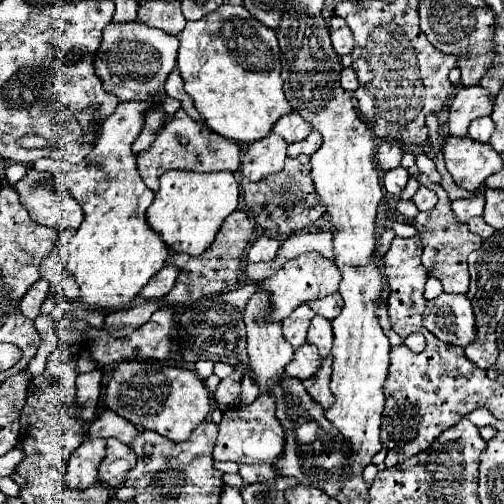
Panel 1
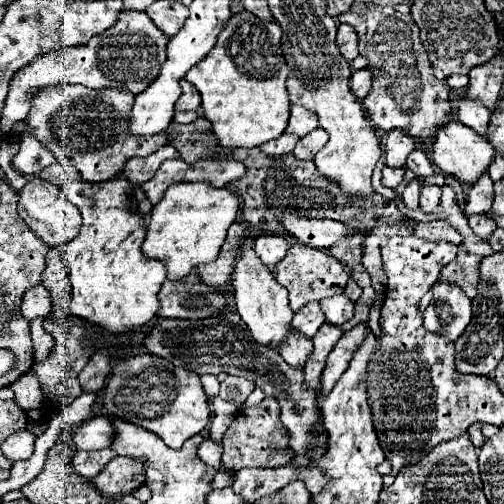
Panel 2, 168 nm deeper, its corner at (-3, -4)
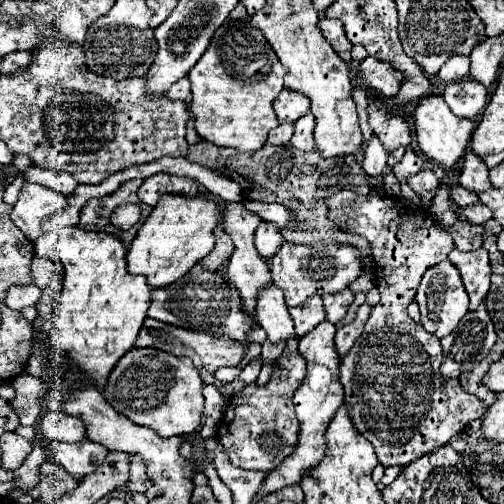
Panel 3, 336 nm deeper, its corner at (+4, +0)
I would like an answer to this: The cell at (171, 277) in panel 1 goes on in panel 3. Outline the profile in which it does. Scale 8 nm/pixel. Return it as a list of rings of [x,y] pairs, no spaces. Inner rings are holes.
[[[199,263],[169,287],[153,289],[153,299],[147,315],[175,327],[207,331],[215,337],[229,337],[231,341],[239,343],[247,343],[247,335],[255,327],[255,319],[241,313],[241,297],[237,289],[233,289],[233,285],[229,285],[229,281],[219,271],[209,271]]]

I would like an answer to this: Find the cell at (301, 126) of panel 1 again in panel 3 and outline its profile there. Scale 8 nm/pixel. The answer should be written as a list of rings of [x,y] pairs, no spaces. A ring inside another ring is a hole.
[[[283,89],[283,93],[273,101],[279,123],[295,123],[309,111],[309,99],[303,93],[293,93],[291,89]]]

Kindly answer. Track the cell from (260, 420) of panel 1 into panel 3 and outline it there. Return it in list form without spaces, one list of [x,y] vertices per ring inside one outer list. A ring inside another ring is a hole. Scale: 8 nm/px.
[[[291,353],[291,357],[281,355],[277,365],[281,365],[281,373],[273,373],[265,385],[259,387],[257,383],[251,383],[241,393],[233,395],[225,417],[219,423],[219,441],[235,467],[269,473],[277,469],[277,465],[293,453],[293,445],[297,445],[299,421],[291,397],[305,377],[305,359],[299,353]]]

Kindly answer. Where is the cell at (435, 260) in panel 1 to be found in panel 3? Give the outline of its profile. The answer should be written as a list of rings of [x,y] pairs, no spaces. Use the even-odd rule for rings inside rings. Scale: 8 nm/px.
[[[479,247],[477,251],[471,253],[463,253],[459,249],[453,249],[449,253],[449,259],[453,261],[453,265],[457,265],[465,291],[471,299],[469,311],[477,311],[477,307],[483,303],[487,291],[489,291],[489,253],[487,249]]]

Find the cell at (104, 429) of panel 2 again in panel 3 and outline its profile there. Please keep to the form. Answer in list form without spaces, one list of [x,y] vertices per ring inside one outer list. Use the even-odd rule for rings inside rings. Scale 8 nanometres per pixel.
[[[47,411],[41,417],[41,433],[45,439],[59,439],[59,441],[67,441],[67,443],[77,443],[81,439],[85,439],[85,427],[83,421],[79,421],[77,417],[65,415],[61,411]]]

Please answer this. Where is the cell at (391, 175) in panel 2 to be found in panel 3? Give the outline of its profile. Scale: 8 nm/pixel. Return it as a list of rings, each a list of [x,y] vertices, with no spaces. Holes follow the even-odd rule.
[[[373,135],[373,137],[369,139],[365,151],[363,151],[363,169],[365,169],[365,173],[371,175],[371,177],[381,175],[383,167],[387,165],[387,157],[389,157],[387,149],[385,149],[385,147],[381,145],[381,141]]]

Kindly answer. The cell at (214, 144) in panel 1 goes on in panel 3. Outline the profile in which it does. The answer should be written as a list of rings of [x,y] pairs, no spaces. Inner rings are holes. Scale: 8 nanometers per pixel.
[[[159,173],[159,175],[153,175],[153,177],[145,179],[137,193],[139,193],[139,199],[145,205],[155,207],[163,193],[177,193],[177,195],[193,197],[193,195],[199,193],[199,185],[191,179],[187,179],[187,177],[175,177],[175,175]]]

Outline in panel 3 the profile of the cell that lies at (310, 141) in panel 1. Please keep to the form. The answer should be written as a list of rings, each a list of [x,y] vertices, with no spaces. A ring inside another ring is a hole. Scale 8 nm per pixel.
[[[305,113],[297,123],[295,123],[295,133],[291,137],[291,145],[295,149],[301,149],[301,151],[311,151],[315,147],[315,141],[313,141],[313,125],[315,125],[315,119],[311,113]]]

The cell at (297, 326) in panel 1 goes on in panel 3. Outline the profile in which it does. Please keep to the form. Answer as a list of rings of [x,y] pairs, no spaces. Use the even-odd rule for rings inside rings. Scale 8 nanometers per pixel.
[[[319,295],[309,297],[305,303],[301,303],[297,307],[291,307],[289,313],[291,313],[291,319],[295,321],[295,333],[299,337],[307,335],[321,321],[325,321],[325,309],[323,309],[323,301]]]

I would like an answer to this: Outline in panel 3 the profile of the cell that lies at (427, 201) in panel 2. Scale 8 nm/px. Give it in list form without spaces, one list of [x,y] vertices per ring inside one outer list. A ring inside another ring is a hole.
[[[421,169],[419,173],[415,173],[413,177],[409,177],[407,185],[415,191],[415,193],[421,193],[421,191],[433,191],[439,187],[439,181],[437,177],[429,171],[429,169]]]

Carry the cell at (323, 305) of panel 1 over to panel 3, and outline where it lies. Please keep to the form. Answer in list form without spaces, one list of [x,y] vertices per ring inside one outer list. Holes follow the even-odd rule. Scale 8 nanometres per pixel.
[[[345,289],[345,291],[335,293],[335,295],[325,295],[323,305],[327,311],[327,321],[339,323],[347,315],[347,309],[353,303],[353,297],[355,297],[355,293],[351,289]]]

